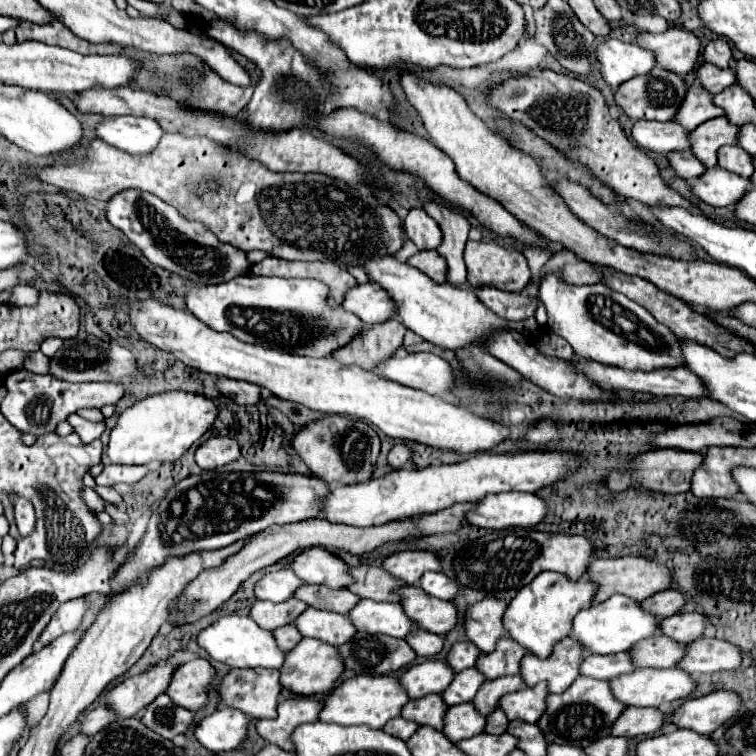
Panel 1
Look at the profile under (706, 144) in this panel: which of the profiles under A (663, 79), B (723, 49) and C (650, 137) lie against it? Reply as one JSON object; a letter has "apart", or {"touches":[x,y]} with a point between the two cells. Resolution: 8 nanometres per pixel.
{"A":"apart","B":"apart","C":{"touches":[689,140]}}

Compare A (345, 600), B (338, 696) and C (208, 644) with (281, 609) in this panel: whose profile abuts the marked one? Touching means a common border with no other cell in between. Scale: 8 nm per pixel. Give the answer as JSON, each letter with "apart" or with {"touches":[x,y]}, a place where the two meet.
{"A":{"touches":[301,600]},"B":"apart","C":{"touches":[258,624]}}

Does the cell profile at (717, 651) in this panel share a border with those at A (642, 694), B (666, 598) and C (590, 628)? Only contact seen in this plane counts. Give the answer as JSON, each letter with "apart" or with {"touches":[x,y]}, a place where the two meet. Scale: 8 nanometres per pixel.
{"A":{"touches":[685,671]},"B":"apart","C":"apart"}

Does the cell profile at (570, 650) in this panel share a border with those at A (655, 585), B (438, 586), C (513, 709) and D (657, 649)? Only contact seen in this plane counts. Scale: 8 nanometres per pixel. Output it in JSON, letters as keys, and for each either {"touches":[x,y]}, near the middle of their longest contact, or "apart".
{"A":"apart","B":"apart","C":{"touches":[537,683]},"D":"apart"}

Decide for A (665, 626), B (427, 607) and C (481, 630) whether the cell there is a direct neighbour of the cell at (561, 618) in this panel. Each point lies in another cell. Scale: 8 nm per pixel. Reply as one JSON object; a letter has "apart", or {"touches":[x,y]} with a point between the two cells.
{"A":"apart","B":"apart","C":{"touches":[502,620]}}

